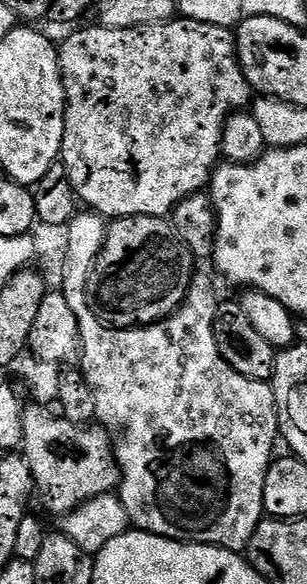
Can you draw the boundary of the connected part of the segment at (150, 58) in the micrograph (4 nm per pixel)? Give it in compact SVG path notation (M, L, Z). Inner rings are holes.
M175 17L168 23L153 23L151 27L132 29L108 29L101 25L86 27L67 37L58 47L58 68L62 70L62 84L66 90L66 124L60 162L68 169L68 177L74 193L89 210L97 211L113 221L133 215L157 215L166 217L184 197L206 191L215 167L222 155L222 130L226 119L234 112L249 108L252 103L250 83L244 77L238 60L236 35L229 27L208 25L204 21Z

